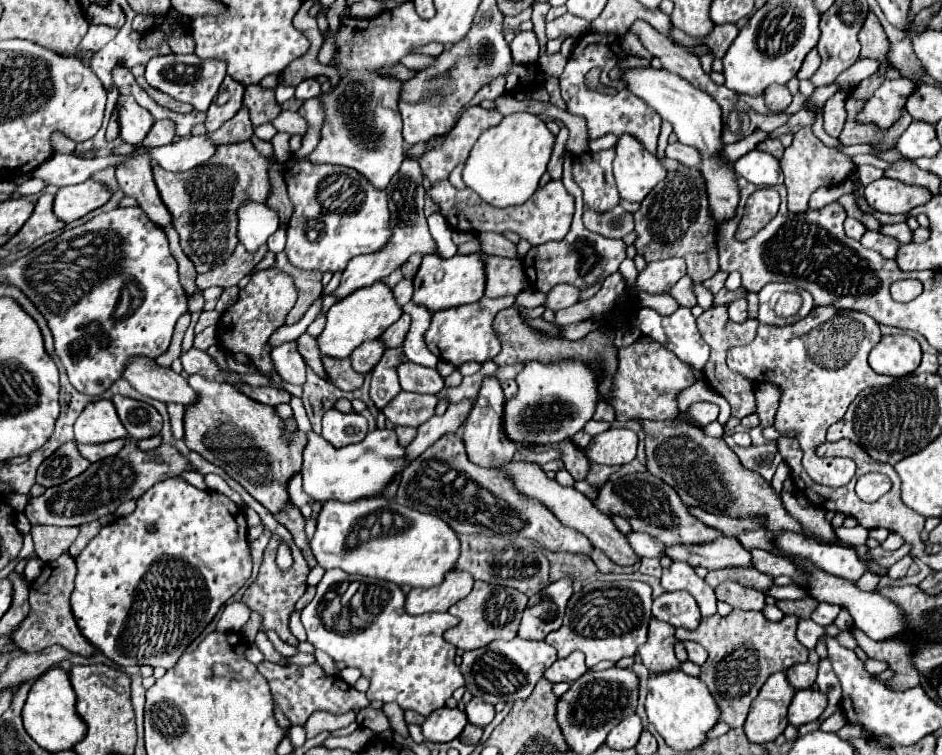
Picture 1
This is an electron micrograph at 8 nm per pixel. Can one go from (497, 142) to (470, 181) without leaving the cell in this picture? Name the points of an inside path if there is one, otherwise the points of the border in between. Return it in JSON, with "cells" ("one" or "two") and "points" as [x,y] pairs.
{"cells":"one","points":[[483,162]]}

